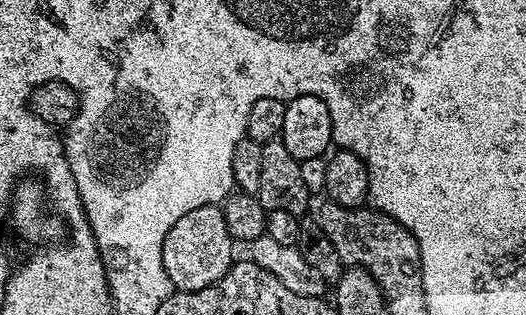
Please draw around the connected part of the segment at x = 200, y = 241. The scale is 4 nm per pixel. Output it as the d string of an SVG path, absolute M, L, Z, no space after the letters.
M219 206L190 209L186 217L178 217L178 221L170 225L170 233L166 233L162 241L162 269L166 269L166 277L170 277L177 291L206 289L232 268L232 247L234 241Z

